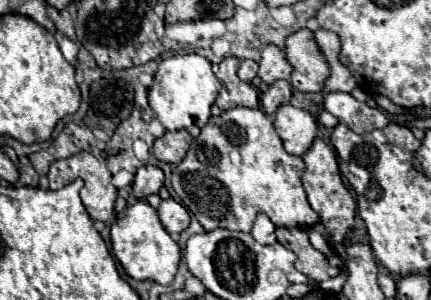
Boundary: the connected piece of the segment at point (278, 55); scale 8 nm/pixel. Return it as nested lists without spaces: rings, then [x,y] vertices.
[[[267,45],[261,53],[261,61],[259,61],[259,73],[257,73],[263,83],[271,85],[279,79],[289,79],[291,75],[291,65],[285,59],[285,53],[281,49],[277,49],[275,45]]]

